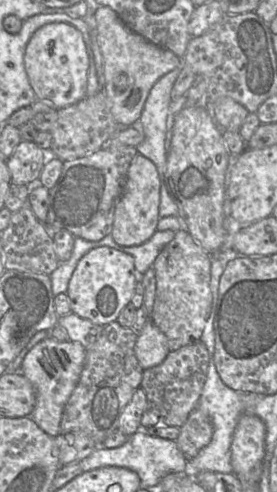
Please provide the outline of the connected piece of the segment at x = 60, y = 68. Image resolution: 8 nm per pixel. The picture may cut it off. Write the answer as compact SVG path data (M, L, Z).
M56 22L39 28L26 46L24 66L37 100L62 109L86 97L89 56L82 33L71 24Z

